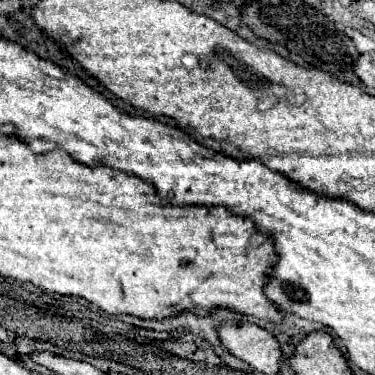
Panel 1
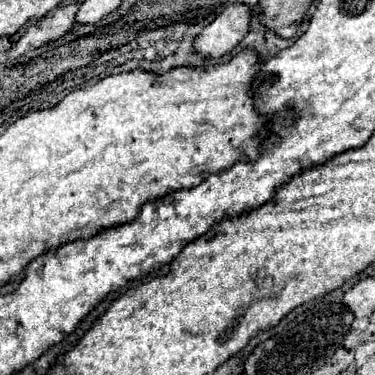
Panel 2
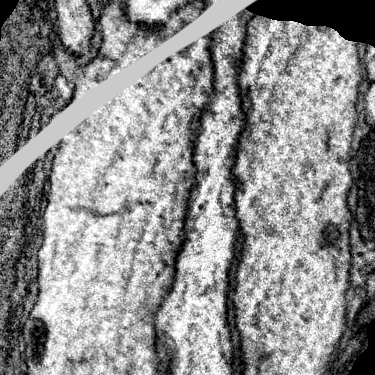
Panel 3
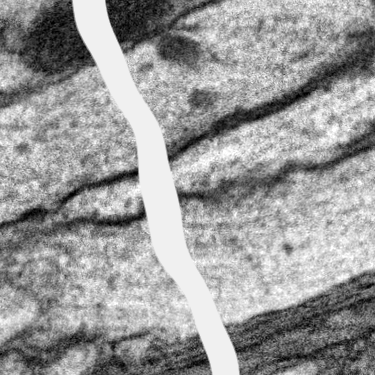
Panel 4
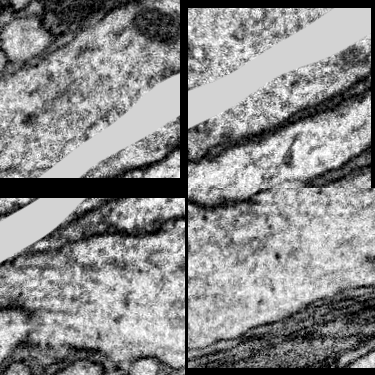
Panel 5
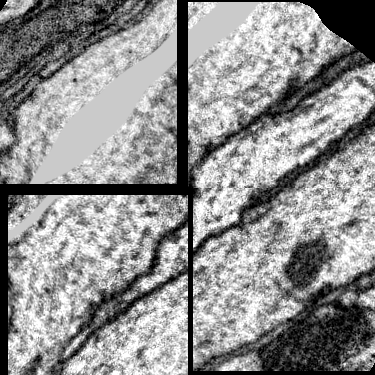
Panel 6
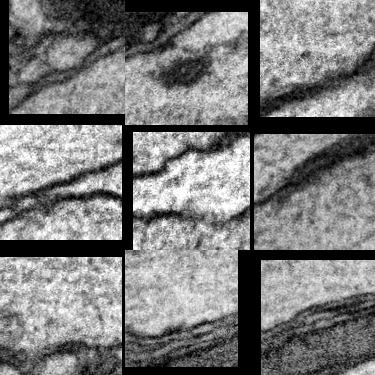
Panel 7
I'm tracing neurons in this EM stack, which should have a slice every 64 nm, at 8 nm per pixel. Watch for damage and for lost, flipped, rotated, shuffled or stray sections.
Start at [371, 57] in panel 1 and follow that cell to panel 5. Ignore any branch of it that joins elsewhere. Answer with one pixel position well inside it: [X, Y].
[23, 39]

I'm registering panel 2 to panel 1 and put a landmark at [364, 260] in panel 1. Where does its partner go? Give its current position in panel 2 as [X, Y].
[335, 106]

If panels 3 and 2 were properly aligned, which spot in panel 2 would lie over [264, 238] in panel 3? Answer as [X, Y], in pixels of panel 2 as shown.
[178, 287]

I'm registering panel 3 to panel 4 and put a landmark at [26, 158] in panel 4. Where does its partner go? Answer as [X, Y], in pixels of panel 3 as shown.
[294, 87]

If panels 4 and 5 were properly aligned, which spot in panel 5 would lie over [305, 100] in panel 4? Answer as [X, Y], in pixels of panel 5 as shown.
[289, 130]

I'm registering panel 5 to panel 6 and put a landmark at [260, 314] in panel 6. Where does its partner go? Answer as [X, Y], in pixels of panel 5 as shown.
[97, 45]

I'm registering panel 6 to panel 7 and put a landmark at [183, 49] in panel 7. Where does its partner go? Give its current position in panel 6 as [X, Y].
[327, 271]

